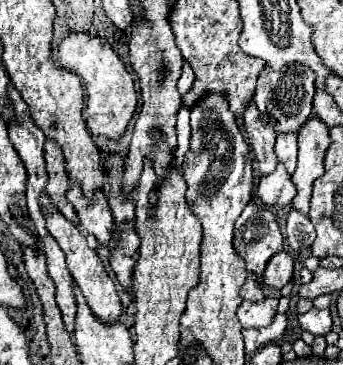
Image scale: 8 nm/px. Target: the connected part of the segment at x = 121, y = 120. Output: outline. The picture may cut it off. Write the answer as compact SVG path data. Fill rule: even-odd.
M70 33L60 45L58 45L58 57L56 63L72 73L76 73L86 89L86 125L92 135L106 135L108 139L120 139L120 135L126 131L132 113L136 109L138 97L134 89L134 79L126 71L124 61L118 57L118 53L112 49L112 45L106 41L106 37L90 35L90 33Z

